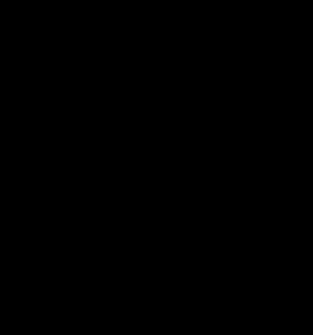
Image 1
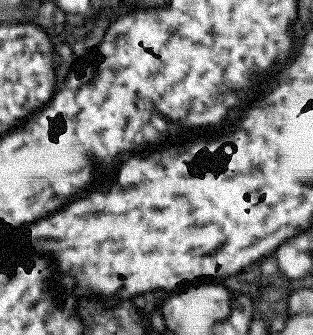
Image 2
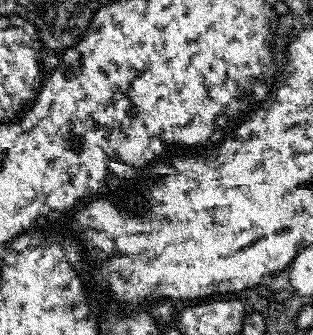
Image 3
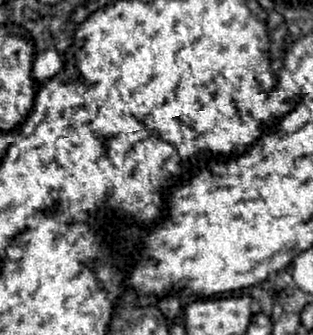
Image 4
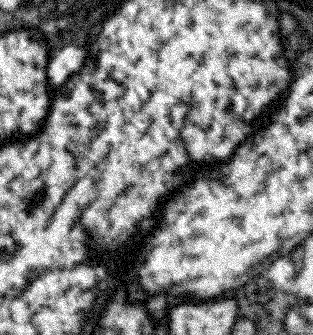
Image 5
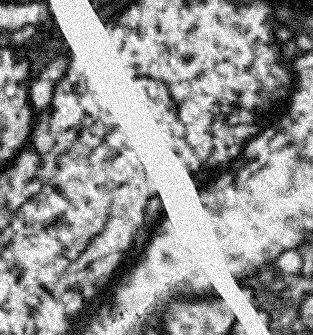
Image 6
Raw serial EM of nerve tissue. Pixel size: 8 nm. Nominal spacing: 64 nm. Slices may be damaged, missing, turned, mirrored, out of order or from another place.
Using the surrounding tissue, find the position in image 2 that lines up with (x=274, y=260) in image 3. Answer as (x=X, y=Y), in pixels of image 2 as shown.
(x=263, y=247)

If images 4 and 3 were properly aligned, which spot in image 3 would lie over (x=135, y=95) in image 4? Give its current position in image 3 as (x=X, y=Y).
(x=138, y=91)

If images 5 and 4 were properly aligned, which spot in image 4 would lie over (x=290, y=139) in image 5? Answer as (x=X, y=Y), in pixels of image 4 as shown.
(x=307, y=137)

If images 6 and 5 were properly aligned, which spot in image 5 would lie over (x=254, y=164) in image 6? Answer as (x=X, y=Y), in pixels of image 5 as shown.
(x=244, y=167)

